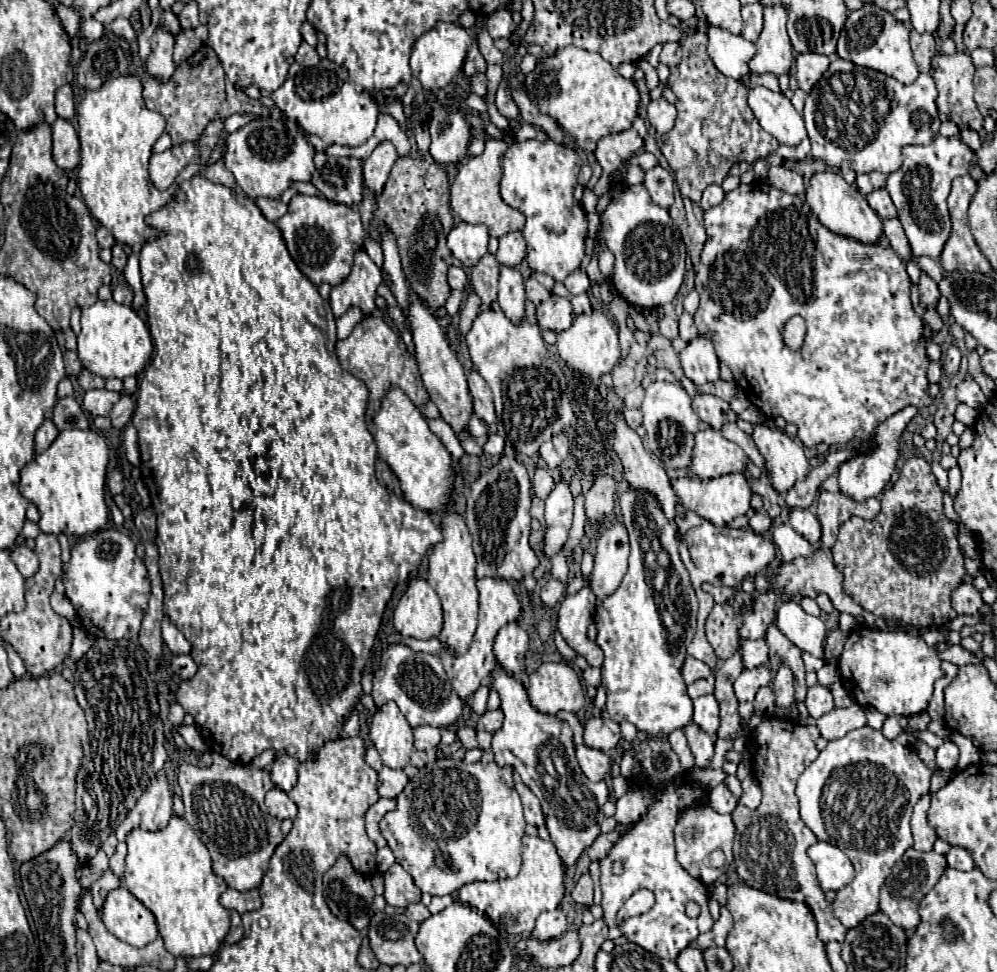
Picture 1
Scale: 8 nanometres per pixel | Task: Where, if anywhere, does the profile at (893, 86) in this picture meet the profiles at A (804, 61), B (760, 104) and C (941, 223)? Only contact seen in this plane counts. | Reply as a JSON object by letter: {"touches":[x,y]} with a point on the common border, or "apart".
{"A":{"touches":[820,78]},"B":{"touches":[804,124]},"C":{"touches":[908,145]}}

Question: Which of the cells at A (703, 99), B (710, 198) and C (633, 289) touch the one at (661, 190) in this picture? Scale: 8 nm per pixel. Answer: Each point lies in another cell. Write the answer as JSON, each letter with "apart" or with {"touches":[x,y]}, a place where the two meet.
{"A":{"touches":[673,175]},"B":"apart","C":{"touches":[651,198]}}

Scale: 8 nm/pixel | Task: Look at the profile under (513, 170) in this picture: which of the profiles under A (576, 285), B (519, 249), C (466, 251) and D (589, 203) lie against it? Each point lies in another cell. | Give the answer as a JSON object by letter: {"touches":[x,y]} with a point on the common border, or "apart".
{"A":{"touches":[571,273]},"B":{"touches":[525,243]},"C":"apart","D":{"touches":[582,208]}}

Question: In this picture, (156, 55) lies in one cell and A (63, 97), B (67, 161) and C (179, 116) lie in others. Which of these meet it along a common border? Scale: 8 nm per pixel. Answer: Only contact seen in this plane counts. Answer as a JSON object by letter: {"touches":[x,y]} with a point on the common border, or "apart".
{"A":"apart","B":"apart","C":{"touches":[160,81]}}

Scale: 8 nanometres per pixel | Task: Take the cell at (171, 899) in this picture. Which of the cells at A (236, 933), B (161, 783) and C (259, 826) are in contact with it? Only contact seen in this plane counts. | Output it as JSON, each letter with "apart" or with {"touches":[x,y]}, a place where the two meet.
{"A":{"touches":[229,927]},"B":{"touches":[147,830]},"C":{"touches":[208,851]}}

